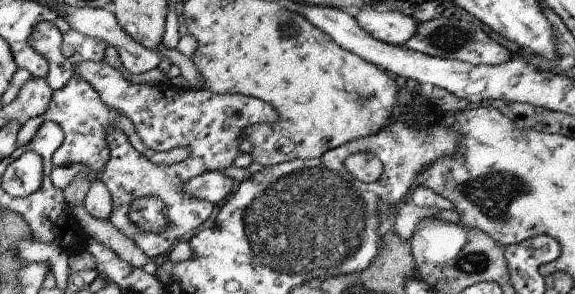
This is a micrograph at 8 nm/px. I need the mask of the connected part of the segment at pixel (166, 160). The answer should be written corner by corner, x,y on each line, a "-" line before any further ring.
76,73
68,80
68,84
60,90
52,92
48,110
44,114
28,119
24,123
20,134
18,134
18,146
28,144
39,132
40,126
46,121
52,121
62,128
64,133
62,144
57,148
53,154
54,166
63,164
86,164
92,170
101,171
102,162
107,163
110,156
110,147
108,146
107,133
108,130
124,130
124,134
130,140
132,146
139,151
141,155
145,155
156,166
172,166
182,161
186,161
191,156
191,151
186,148
175,148
168,150
168,152
160,152
152,150
140,138
139,132
136,131
135,124
127,116
122,116
113,107
109,107
102,99
102,96
95,90
82,75
78,76

